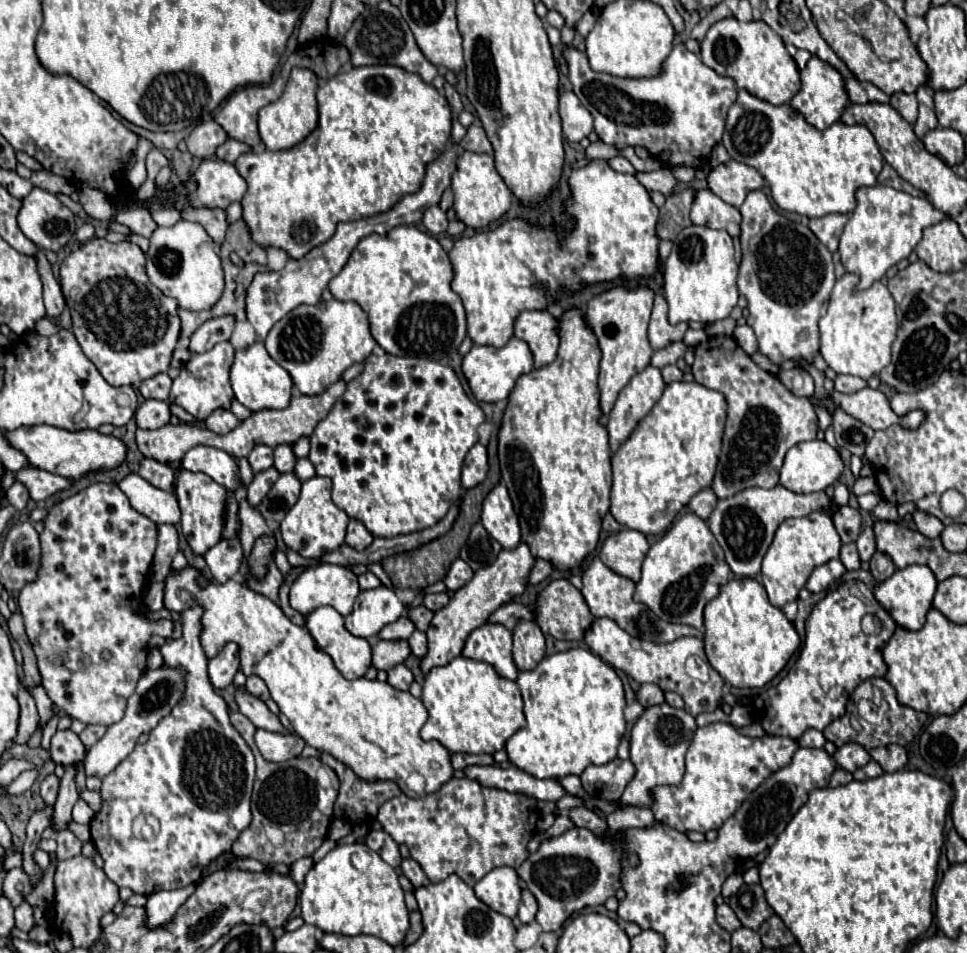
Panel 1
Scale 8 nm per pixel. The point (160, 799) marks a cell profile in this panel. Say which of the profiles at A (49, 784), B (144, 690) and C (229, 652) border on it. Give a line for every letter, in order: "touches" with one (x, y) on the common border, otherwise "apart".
A: apart
B: touches (179, 696)
C: touches (208, 677)

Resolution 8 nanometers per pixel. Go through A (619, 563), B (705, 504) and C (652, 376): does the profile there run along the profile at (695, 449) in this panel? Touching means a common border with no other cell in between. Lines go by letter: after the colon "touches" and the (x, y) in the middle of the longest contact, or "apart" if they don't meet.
A: touches (636, 530)
B: touches (695, 493)
C: touches (639, 420)

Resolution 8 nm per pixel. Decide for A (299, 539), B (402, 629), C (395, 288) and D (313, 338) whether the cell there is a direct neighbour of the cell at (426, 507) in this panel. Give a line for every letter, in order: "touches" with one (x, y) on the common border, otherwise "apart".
A: touches (331, 495)
B: apart
C: touches (414, 356)
D: touches (368, 355)

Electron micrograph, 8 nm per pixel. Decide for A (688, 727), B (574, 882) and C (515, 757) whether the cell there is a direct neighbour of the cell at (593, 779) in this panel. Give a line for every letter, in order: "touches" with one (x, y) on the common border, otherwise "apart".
A: touches (631, 778)
B: apart
C: touches (596, 764)

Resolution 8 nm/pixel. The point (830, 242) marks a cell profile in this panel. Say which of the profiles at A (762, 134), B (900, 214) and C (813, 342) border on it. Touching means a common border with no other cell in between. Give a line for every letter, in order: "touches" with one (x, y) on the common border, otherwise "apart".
A: touches (827, 214)
B: touches (841, 232)
C: touches (817, 238)

